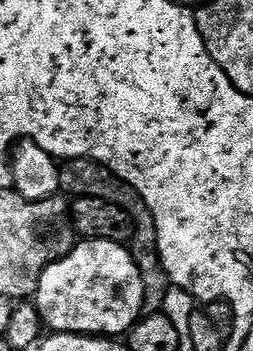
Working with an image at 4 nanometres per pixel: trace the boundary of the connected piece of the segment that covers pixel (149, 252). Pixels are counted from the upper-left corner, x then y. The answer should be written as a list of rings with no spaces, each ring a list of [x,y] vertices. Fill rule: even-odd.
[[[69,159],[62,164],[59,172],[59,189],[67,197],[93,197],[104,199],[129,213],[135,228],[131,234],[129,250],[133,261],[137,265],[137,273],[141,273],[141,285],[143,286],[143,315],[157,315],[164,310],[163,302],[167,299],[167,291],[172,290],[170,279],[161,265],[161,257],[157,249],[157,233],[153,213],[141,201],[137,189],[133,189],[125,181],[121,181],[115,174],[103,167],[100,163],[94,163],[92,159]]]

